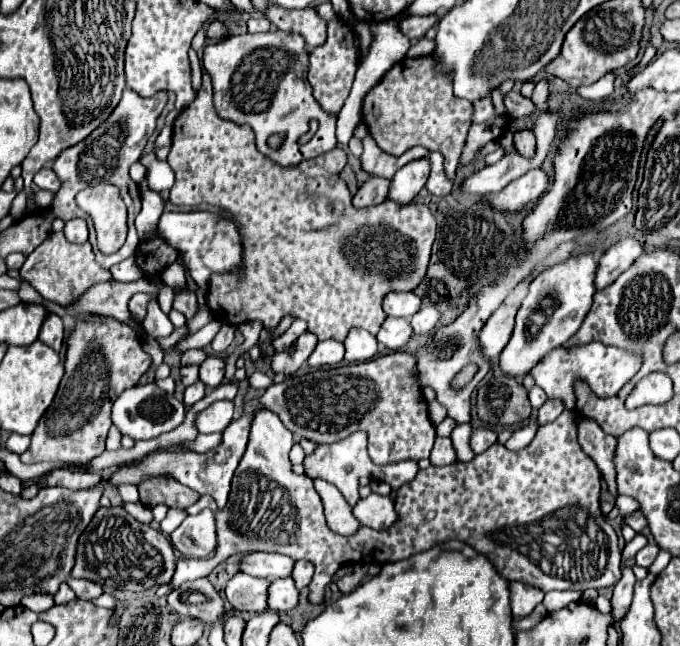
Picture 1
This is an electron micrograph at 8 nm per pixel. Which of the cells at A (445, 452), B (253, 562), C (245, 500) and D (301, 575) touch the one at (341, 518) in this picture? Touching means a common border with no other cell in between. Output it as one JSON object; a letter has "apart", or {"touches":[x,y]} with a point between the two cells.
{"A":"apart","B":"apart","C":{"touches":[325,514]},"D":"apart"}

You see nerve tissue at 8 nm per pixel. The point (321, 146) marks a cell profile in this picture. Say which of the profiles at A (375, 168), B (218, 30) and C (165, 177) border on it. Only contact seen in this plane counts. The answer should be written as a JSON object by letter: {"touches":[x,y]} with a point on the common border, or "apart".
{"A":"apart","B":{"touches":[223,38]},"C":"apart"}

